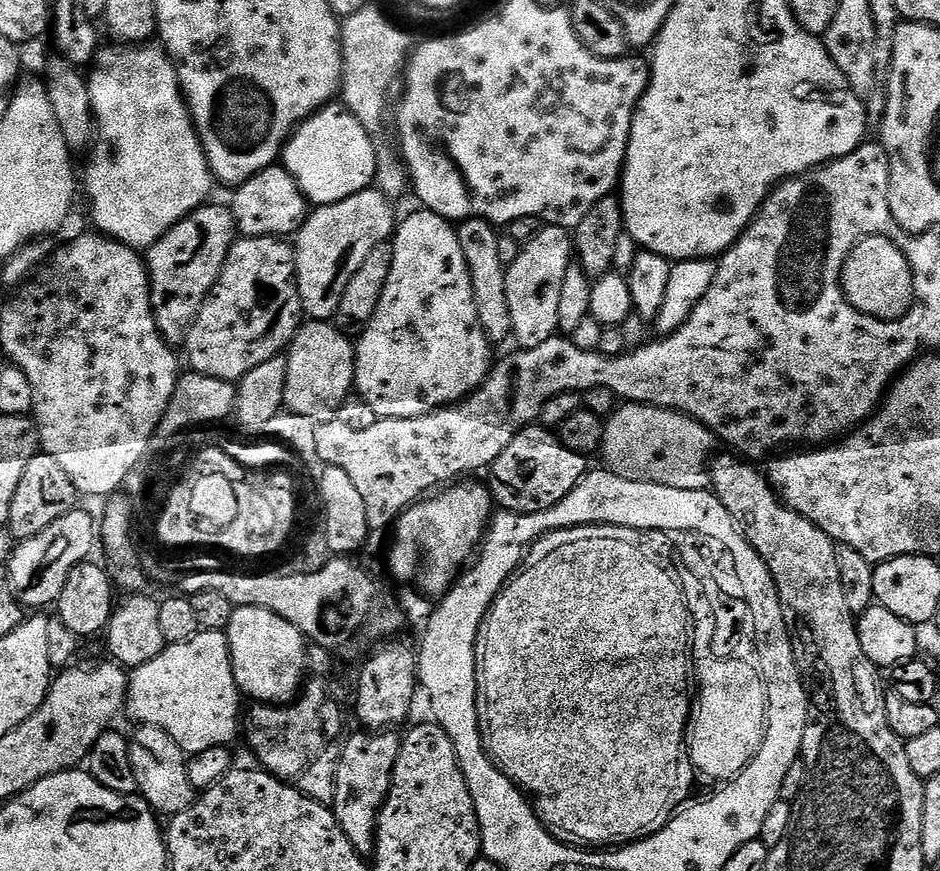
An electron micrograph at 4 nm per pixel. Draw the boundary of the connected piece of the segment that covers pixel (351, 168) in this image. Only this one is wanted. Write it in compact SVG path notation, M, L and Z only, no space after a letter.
M333 102L301 122L282 149L282 166L298 182L309 205L333 204L369 187L376 178L376 144L343 103Z

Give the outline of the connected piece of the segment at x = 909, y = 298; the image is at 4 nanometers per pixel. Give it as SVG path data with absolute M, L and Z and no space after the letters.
M868 236L852 248L843 264L844 296L855 309L879 320L900 320L915 303L913 272L899 246L885 236Z

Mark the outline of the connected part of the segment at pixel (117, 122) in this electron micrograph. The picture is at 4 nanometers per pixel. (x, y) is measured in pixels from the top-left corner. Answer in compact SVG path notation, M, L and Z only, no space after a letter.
M112 46L116 48L101 47L97 51L87 73L86 79L90 90L90 102L92 103L92 119L94 121L94 139L87 153L88 165L82 168L82 196L88 199L88 212L92 215L91 227L102 236L108 236L111 240L117 240L137 250L147 250L154 242L158 242L179 220L190 215L195 208L202 208L209 203L214 185L212 168L208 165L208 156L204 153L204 147L200 141L200 135L196 132L196 124L192 120L192 114L188 110L188 101L180 90L180 80L176 77L176 68L172 65L172 59L163 47L148 48L152 46Z

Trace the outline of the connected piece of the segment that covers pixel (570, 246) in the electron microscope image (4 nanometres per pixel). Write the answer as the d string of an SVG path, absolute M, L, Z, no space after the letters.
M541 227L538 235L521 247L518 259L507 265L506 302L510 302L512 336L520 348L542 346L558 332L558 301L566 270L574 263L574 236L567 228Z

